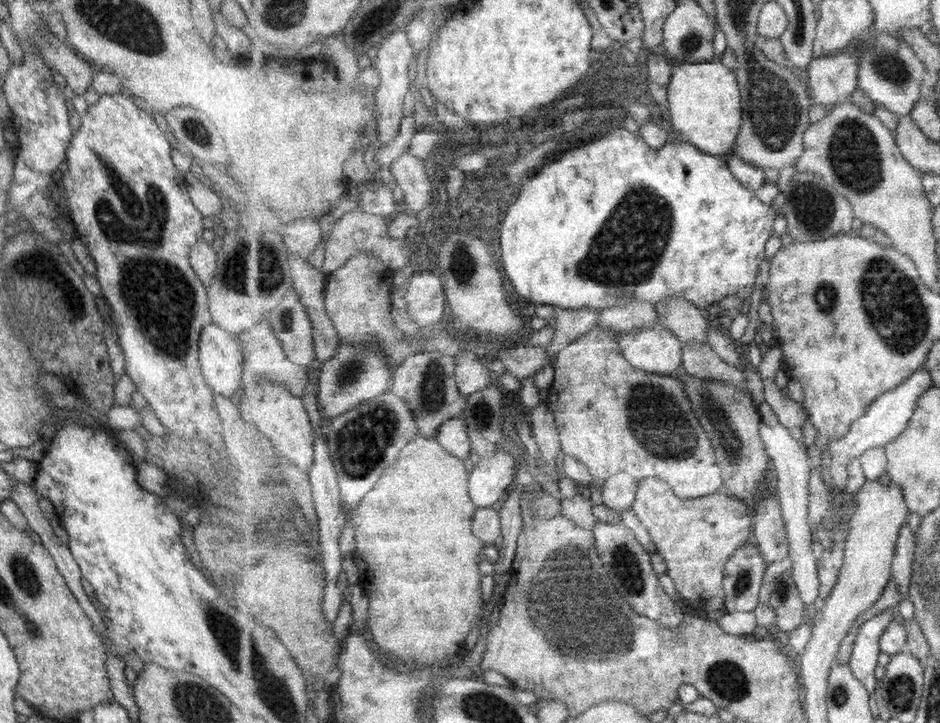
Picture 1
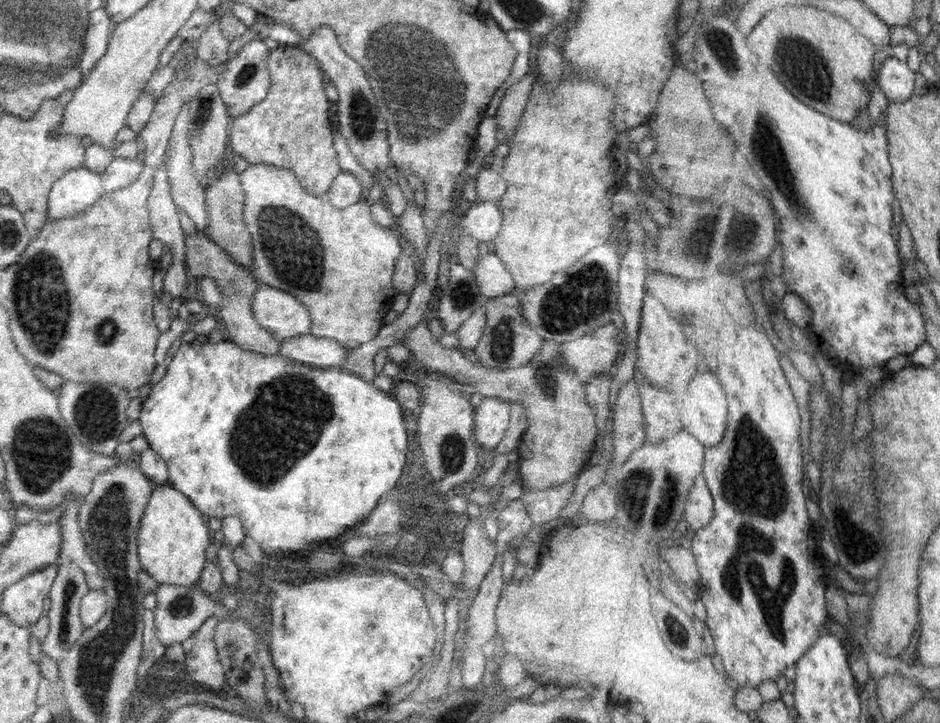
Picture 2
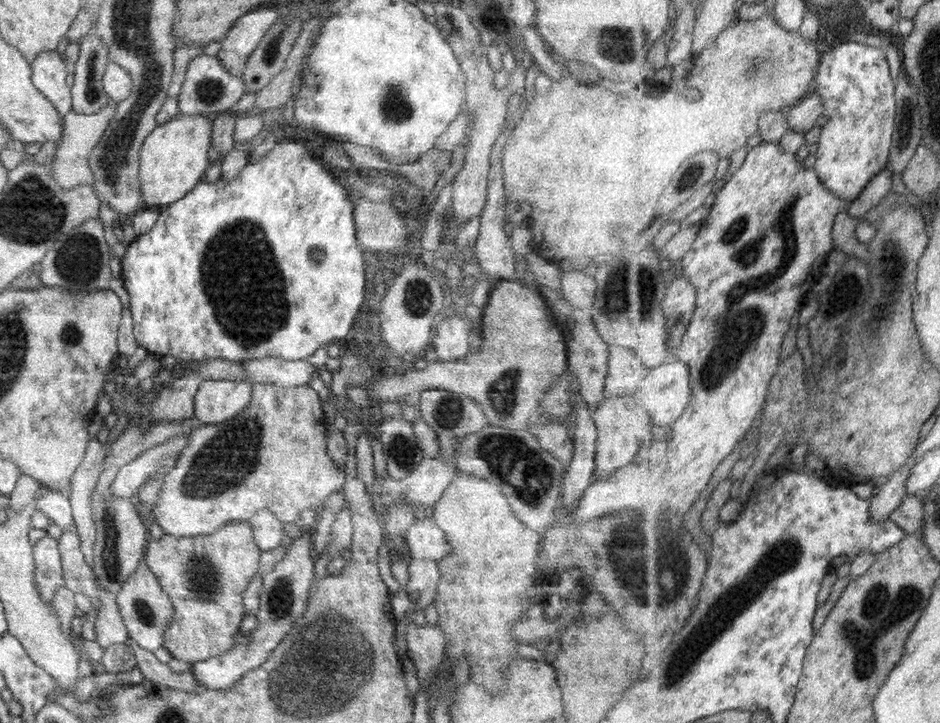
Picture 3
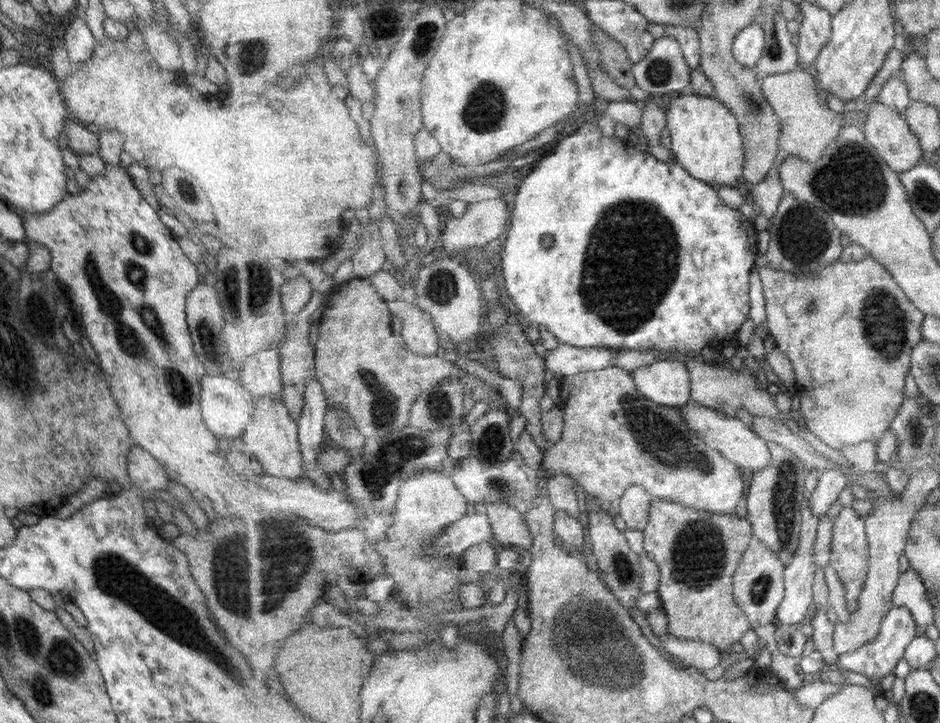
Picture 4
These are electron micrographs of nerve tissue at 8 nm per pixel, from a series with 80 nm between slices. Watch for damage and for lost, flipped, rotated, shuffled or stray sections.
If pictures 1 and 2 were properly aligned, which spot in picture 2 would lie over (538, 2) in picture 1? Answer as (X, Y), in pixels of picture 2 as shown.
(315, 683)

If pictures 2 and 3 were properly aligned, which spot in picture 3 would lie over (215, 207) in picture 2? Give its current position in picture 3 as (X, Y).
(143, 485)

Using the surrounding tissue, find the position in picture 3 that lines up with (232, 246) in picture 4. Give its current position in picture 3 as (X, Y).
(641, 239)

